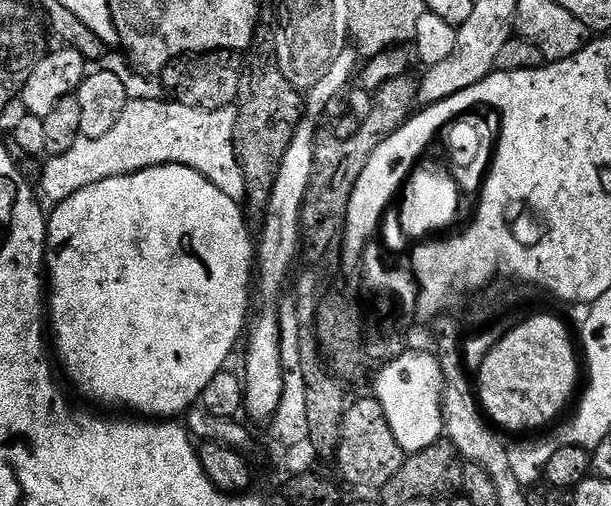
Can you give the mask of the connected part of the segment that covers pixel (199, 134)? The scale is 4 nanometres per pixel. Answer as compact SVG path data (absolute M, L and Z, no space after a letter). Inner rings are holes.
M168 98L160 99L130 99L125 105L121 120L115 122L115 126L111 126L111 130L107 134L103 134L103 138L87 138L81 135L75 142L75 146L71 146L71 150L67 150L67 154L48 157L44 161L45 169L41 172L40 195L46 201L48 201L47 199L53 200L52 203L58 205L67 198L71 198L71 194L79 194L79 190L83 190L83 186L95 186L95 182L103 182L107 178L119 178L132 172L142 172L155 166L178 164L203 174L203 178L207 178L207 182L219 186L219 190L223 190L223 194L227 194L227 198L238 202L244 201L246 199L245 175L239 166L235 140L235 126L238 122L236 107L225 107L215 111L199 110L191 106L183 106Z

